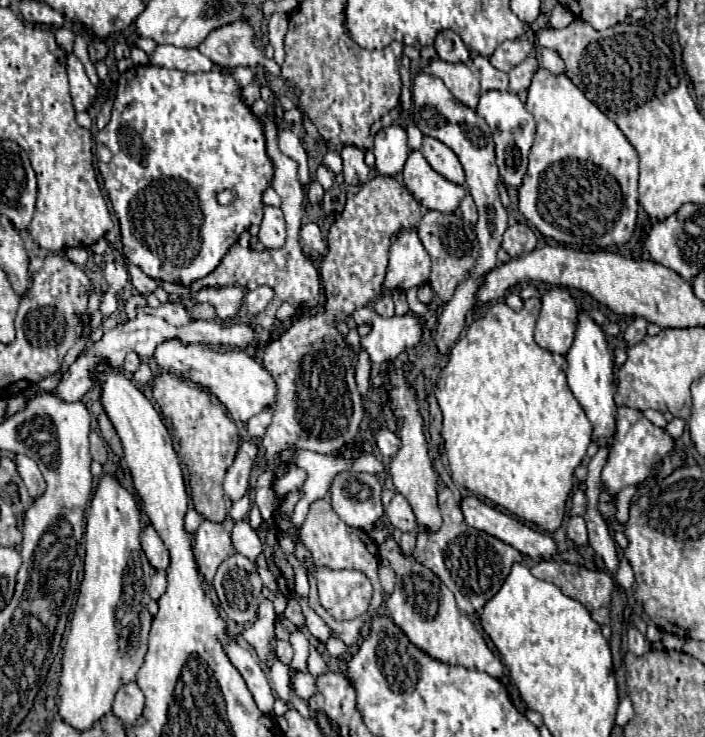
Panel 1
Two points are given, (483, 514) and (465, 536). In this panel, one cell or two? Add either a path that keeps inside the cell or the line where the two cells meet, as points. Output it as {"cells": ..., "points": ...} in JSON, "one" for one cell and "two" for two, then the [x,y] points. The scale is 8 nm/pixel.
{"cells":"two","points":[[459,501],[458,504],[460,505],[463,519],[467,525],[479,531],[484,531],[489,535],[494,535],[497,539],[508,543],[522,554]]}

